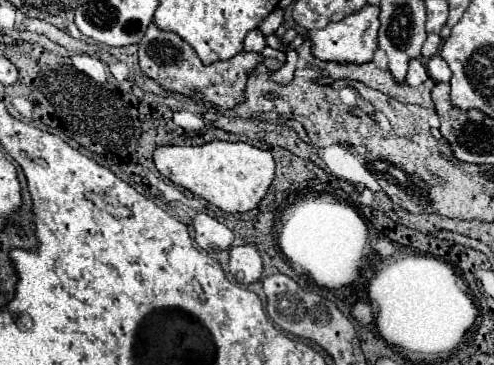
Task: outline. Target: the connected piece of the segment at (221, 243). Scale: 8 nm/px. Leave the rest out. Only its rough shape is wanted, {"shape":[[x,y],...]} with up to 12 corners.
{"shape":[[206,213],[194,217],[204,251],[228,251],[234,233]]}

